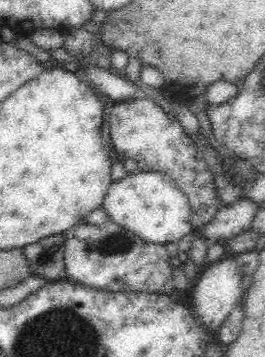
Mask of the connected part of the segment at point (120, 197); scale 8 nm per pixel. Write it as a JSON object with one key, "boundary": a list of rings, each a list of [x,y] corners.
{"boundary":[[[136,170],[121,179],[113,180],[104,193],[101,207],[114,224],[154,244],[177,242],[194,228],[191,223],[192,209],[187,196],[178,188],[172,177],[154,171]]]}

